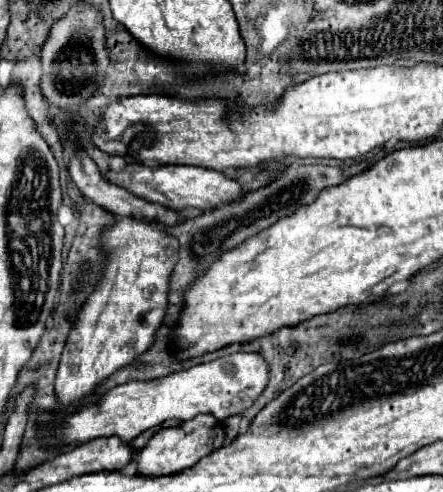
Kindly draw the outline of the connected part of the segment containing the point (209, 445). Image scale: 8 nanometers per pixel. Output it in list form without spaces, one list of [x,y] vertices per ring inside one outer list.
[[[197,416],[189,422],[183,422],[177,428],[161,428],[147,446],[137,456],[137,472],[145,472],[145,476],[169,476],[173,472],[181,472],[197,464],[197,460],[205,458],[209,452],[215,452],[225,444],[225,434],[217,418],[213,416]]]

